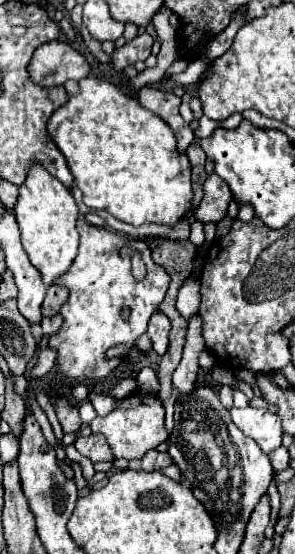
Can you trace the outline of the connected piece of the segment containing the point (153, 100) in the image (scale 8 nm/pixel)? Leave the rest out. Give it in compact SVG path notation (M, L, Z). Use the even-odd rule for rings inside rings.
M145 86L139 90L137 100L151 112L155 112L159 118L163 118L169 128L173 130L175 138L177 138L177 150L181 154L187 152L187 146L195 140L193 130L189 128L189 124L185 124L185 120L179 114L179 104L181 98L177 94L173 94L173 90L163 90L163 88L151 88Z

